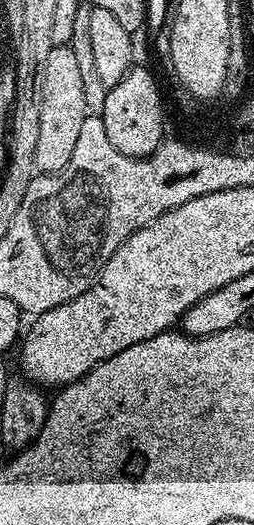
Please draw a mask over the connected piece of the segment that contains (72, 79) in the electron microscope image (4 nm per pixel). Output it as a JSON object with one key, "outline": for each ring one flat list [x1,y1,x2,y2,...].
{"outline":[[55,44,43,68,43,113,39,120,39,141,35,147,35,164,42,174,58,174,67,168,67,160,79,141,79,127,87,111,83,104,83,75,75,61,75,52,67,44]]}

